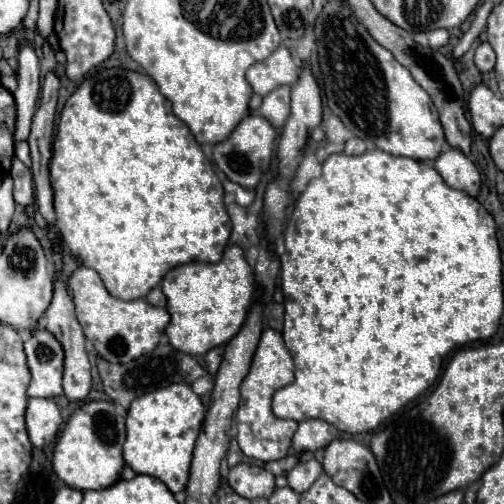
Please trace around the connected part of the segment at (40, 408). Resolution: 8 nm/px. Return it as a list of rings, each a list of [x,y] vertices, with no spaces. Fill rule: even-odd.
[[[30,398],[26,406],[26,428],[32,444],[36,448],[52,442],[62,424],[60,410],[54,400]]]

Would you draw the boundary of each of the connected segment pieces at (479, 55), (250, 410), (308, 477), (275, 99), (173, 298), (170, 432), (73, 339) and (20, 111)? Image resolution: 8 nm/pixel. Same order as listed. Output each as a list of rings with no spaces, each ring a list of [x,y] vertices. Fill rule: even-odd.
[[[482,42],[482,44],[478,46],[476,56],[474,56],[474,62],[476,62],[476,66],[478,66],[480,72],[488,72],[488,70],[494,68],[494,64],[496,64],[496,54],[494,54],[494,50],[492,50],[492,46],[490,46],[488,42]]]
[[[266,328],[262,332],[260,344],[256,348],[252,368],[240,386],[242,398],[240,398],[240,406],[236,412],[236,428],[238,428],[236,440],[238,440],[240,450],[248,458],[270,462],[270,460],[280,460],[288,454],[290,440],[292,440],[292,434],[296,432],[298,424],[294,420],[276,418],[272,414],[270,404],[272,404],[274,392],[280,390],[282,386],[290,384],[292,380],[294,380],[294,364],[292,364],[292,356],[288,354],[288,350],[282,342],[282,334],[272,328]]]
[[[312,458],[312,460],[304,462],[304,464],[294,466],[294,468],[286,474],[286,478],[288,478],[288,486],[290,486],[294,492],[302,494],[302,492],[306,492],[306,490],[316,482],[316,478],[318,478],[320,474],[322,474],[322,464]]]
[[[280,86],[280,90],[272,90],[270,94],[266,94],[262,100],[262,106],[256,112],[264,116],[274,126],[274,130],[280,134],[290,114],[290,88]]]
[[[228,246],[222,260],[216,264],[190,262],[172,268],[164,276],[160,288],[168,298],[166,308],[170,312],[170,324],[166,336],[172,348],[184,354],[204,356],[210,348],[232,340],[242,328],[254,294],[254,280],[242,250],[238,246]]]
[[[170,384],[156,392],[136,398],[126,416],[124,462],[136,474],[148,474],[162,480],[172,494],[188,484],[194,442],[204,420],[204,406],[188,384]]]
[[[56,278],[56,288],[54,288],[54,298],[52,298],[52,304],[48,306],[46,310],[46,330],[50,334],[54,334],[54,338],[62,344],[64,348],[64,394],[70,402],[76,402],[76,400],[84,400],[90,392],[90,386],[92,386],[92,376],[90,376],[90,360],[88,360],[88,354],[86,354],[86,348],[84,348],[84,332],[74,316],[74,304],[72,304],[72,298],[70,294],[66,292],[64,284]]]
[[[26,44],[18,54],[18,88],[14,92],[14,100],[16,100],[14,142],[24,142],[30,136],[30,124],[36,110],[38,92],[40,92],[38,56]]]

